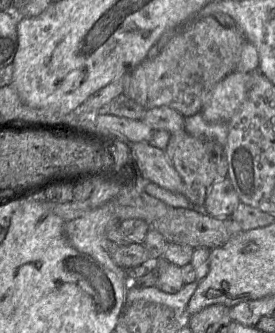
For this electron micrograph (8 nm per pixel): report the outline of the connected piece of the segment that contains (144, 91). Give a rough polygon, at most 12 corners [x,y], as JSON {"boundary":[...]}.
{"boundary":[[205,16],[127,77],[145,109],[192,116],[246,38]]}

